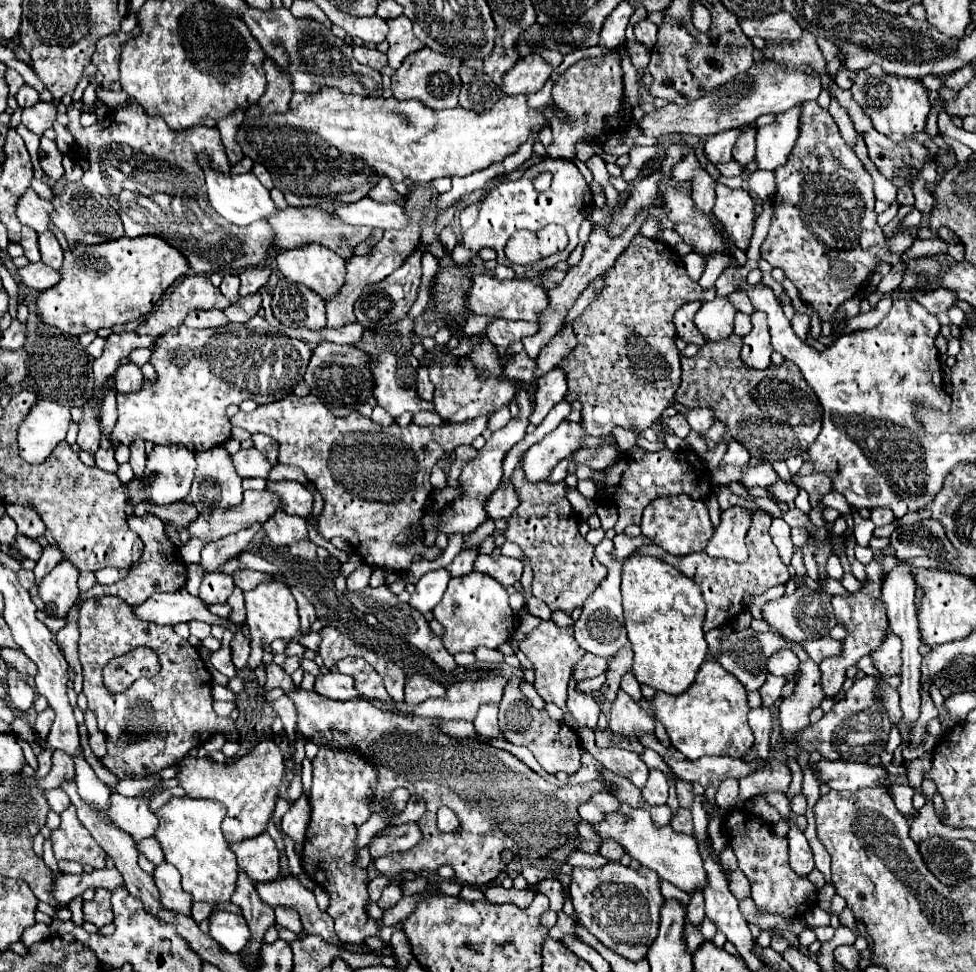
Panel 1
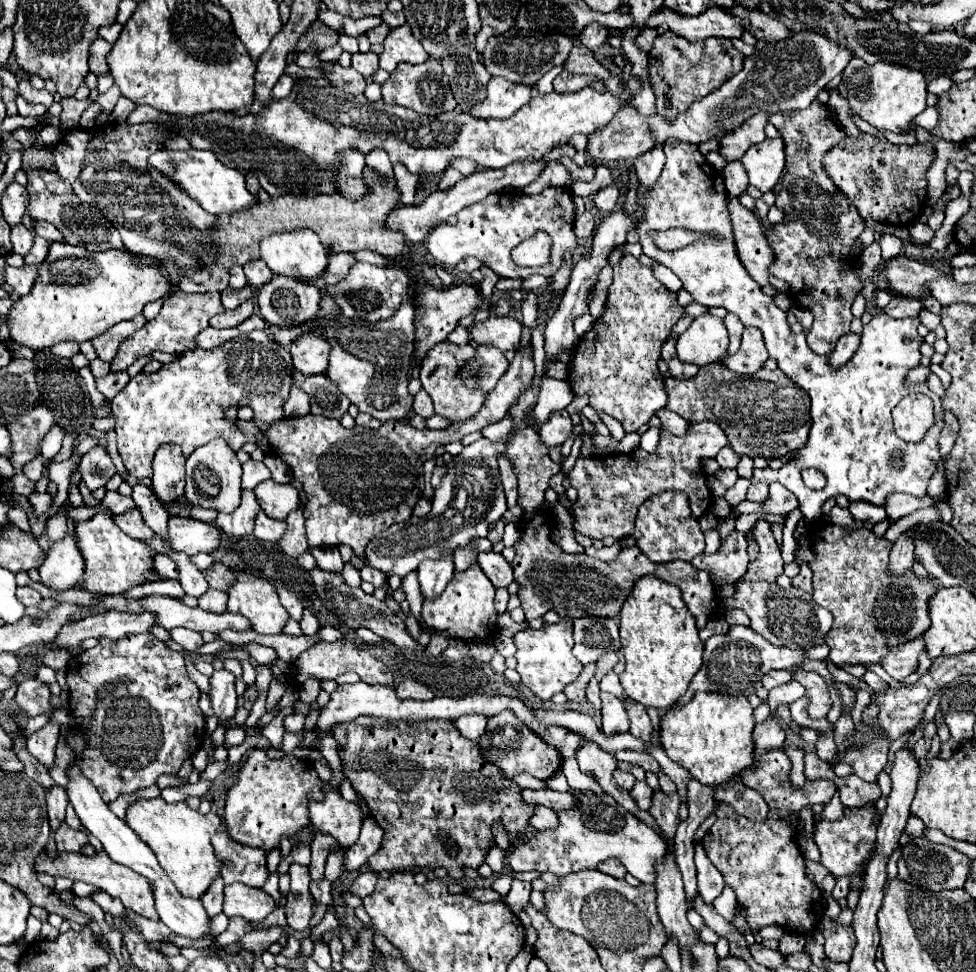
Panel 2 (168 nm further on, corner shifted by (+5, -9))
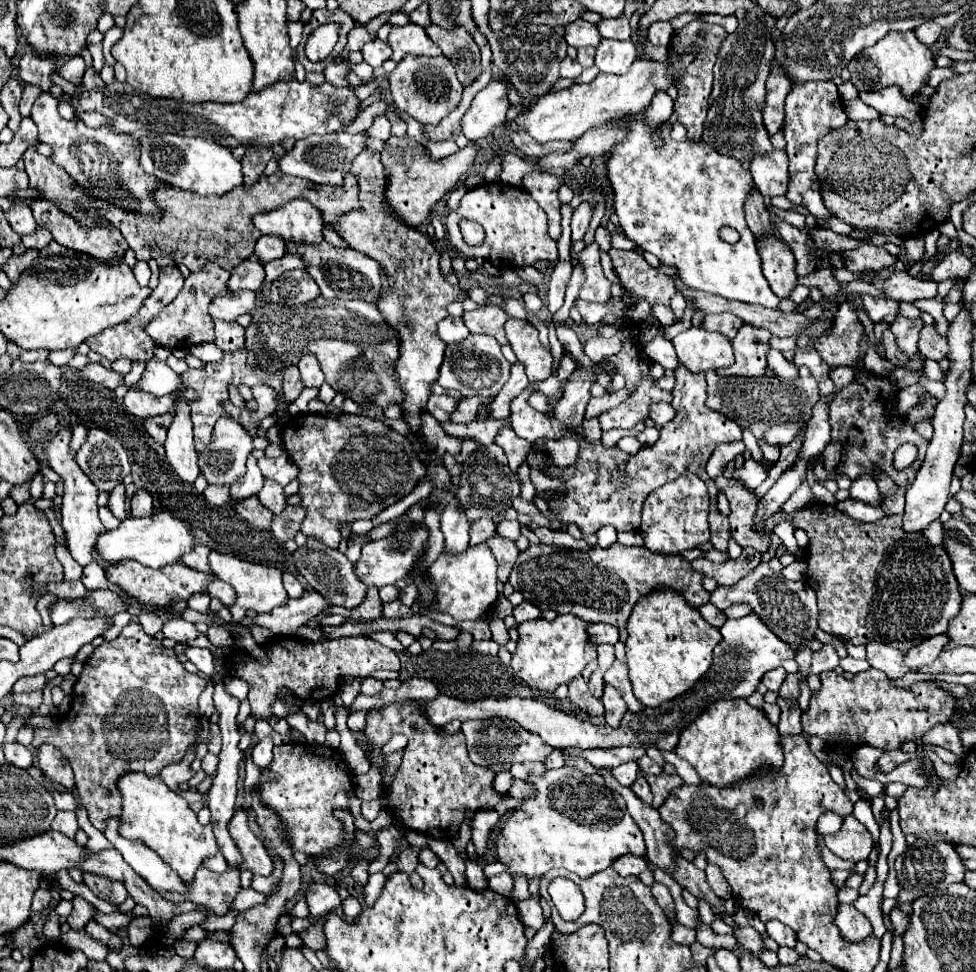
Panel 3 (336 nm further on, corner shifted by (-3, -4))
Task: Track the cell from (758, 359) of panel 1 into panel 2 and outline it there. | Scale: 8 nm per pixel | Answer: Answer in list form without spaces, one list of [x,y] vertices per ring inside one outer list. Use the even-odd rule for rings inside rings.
[[[744,328],[740,350],[734,356],[726,356],[722,364],[736,374],[756,374],[768,360],[764,340],[758,328]]]

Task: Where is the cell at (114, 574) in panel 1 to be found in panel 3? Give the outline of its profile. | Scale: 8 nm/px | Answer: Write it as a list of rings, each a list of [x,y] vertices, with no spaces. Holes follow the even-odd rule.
[[[284,573],[284,589],[288,591],[290,597],[300,597],[304,593],[302,583],[292,573]]]

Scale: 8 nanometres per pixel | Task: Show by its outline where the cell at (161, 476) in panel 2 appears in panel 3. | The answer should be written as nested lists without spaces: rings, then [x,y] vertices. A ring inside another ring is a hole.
[[[184,399],[176,401],[172,425],[168,429],[164,447],[166,447],[166,461],[178,473],[178,477],[186,481],[194,481],[200,469],[198,469],[198,455],[196,455],[194,439],[192,439],[190,405]]]

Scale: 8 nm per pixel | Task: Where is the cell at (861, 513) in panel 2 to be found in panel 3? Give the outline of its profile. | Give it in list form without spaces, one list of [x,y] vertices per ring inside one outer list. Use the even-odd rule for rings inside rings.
[[[860,475],[858,479],[854,479],[852,487],[850,487],[850,495],[852,495],[852,499],[860,499],[870,505],[880,505],[880,491],[878,491],[872,475]]]

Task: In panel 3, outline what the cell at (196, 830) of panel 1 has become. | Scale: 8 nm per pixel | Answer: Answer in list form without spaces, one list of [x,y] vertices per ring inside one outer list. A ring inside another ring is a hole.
[[[130,771],[124,773],[116,785],[122,795],[118,833],[130,841],[140,841],[150,851],[158,853],[184,881],[192,881],[196,869],[202,865],[202,859],[218,853],[212,825],[202,827],[196,819],[196,813],[188,807],[188,801],[166,787],[158,775],[148,777],[146,773]]]

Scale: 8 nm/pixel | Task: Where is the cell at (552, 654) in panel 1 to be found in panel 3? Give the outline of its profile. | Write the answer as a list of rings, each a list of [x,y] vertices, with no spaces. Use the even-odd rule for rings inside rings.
[[[558,615],[554,621],[542,617],[518,625],[518,643],[512,655],[512,671],[524,679],[532,689],[554,691],[558,685],[568,683],[578,675],[592,659],[596,659],[596,647],[588,641],[588,623],[576,615]]]

